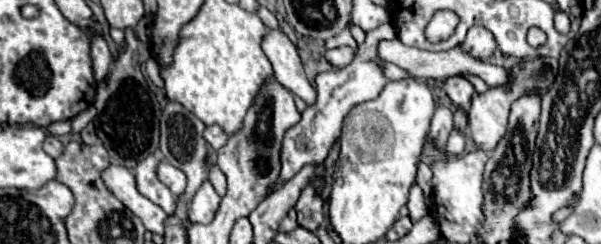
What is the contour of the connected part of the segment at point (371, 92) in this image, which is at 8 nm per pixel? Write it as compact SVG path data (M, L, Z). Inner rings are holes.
M386 22L386 24L378 26L376 30L372 30L370 34L366 34L366 40L360 44L360 50L358 50L354 62L350 64L350 68L316 74L316 80L314 80L316 102L310 104L302 112L302 120L284 134L282 154L280 154L282 168L278 174L278 184L288 182L306 164L320 166L326 160L326 156L330 154L334 142L340 138L340 126L342 126L342 120L348 116L348 112L354 106L368 102L368 100L374 100L380 94L380 90L386 84L386 78L384 78L382 70L372 62L372 58L376 58L378 40L396 38L396 34L398 34L398 28L394 28L394 24L390 24L390 22Z

